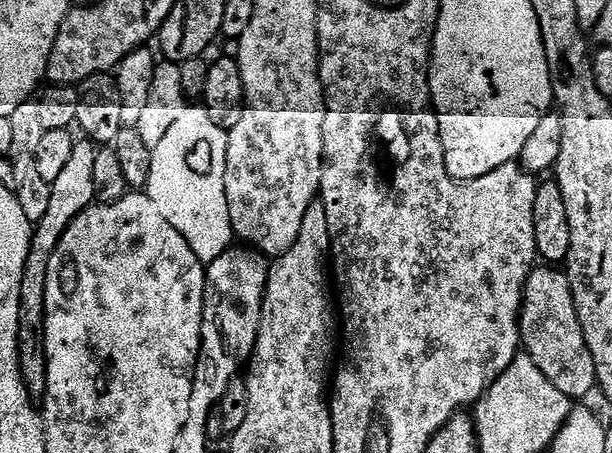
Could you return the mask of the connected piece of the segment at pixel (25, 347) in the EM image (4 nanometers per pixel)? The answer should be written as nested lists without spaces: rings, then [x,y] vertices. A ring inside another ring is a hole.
[[[77,141],[60,178],[50,185],[52,199],[48,211],[33,229],[28,250],[28,262],[24,266],[24,278],[20,282],[20,326],[18,327],[18,361],[22,381],[31,396],[45,397],[48,386],[48,362],[46,361],[46,275],[48,262],[68,227],[79,214],[95,203],[92,174],[96,167],[96,148],[91,141]]]

